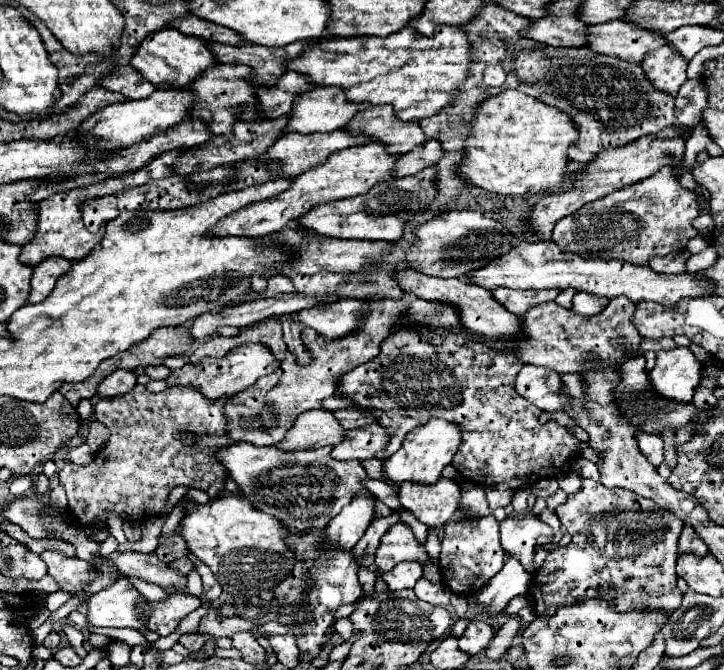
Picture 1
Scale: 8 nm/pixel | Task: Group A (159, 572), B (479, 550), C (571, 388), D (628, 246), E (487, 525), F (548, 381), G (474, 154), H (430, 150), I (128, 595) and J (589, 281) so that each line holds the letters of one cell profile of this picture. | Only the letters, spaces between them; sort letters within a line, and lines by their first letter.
A
B E
C
D
F
G
H
I
J

